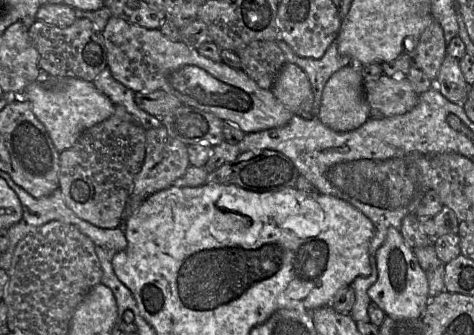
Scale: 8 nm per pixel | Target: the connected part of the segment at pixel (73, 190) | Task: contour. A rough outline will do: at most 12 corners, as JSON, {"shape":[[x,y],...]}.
{"shape":[[124,106],[59,154],[66,205],[118,228],[145,152]]}

